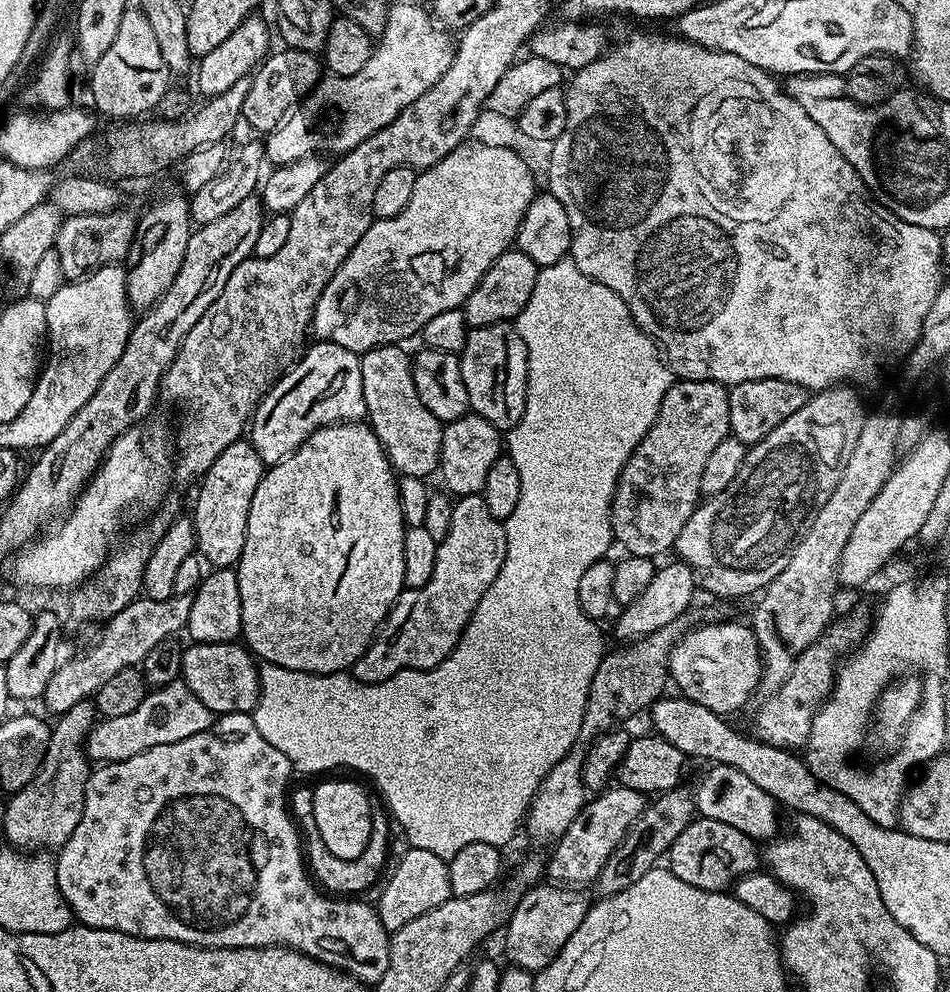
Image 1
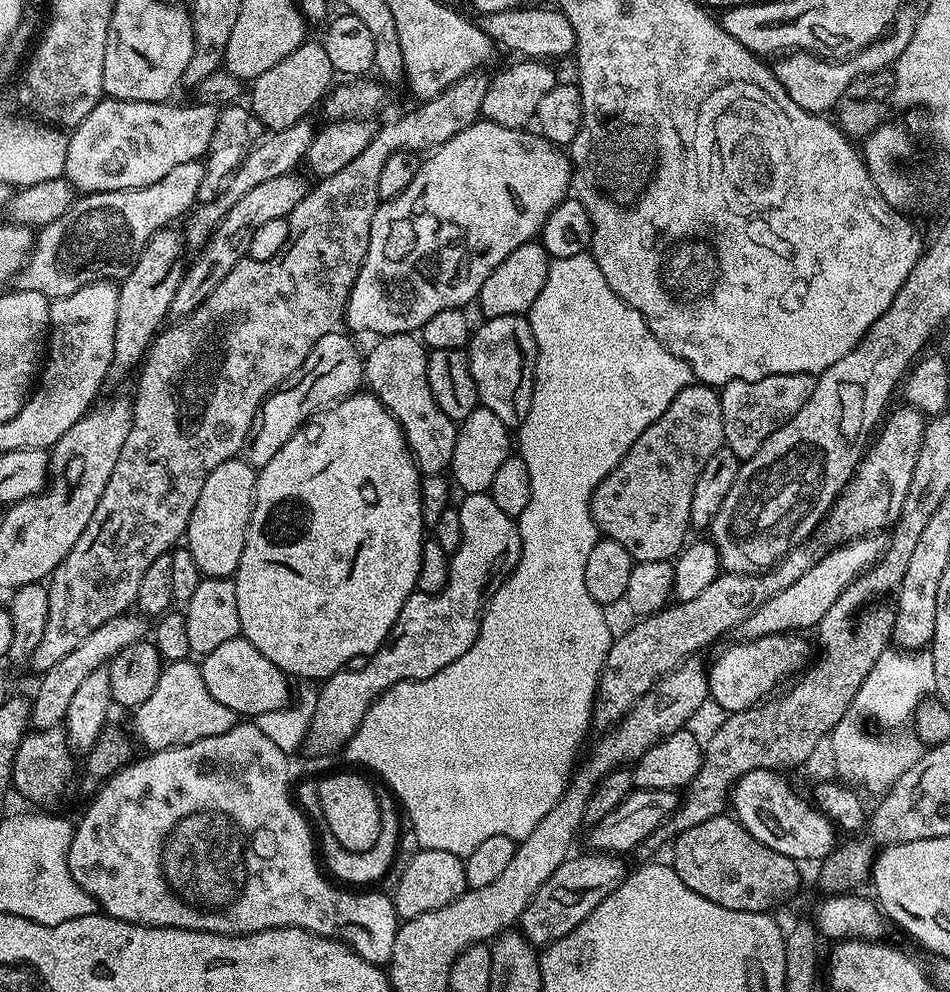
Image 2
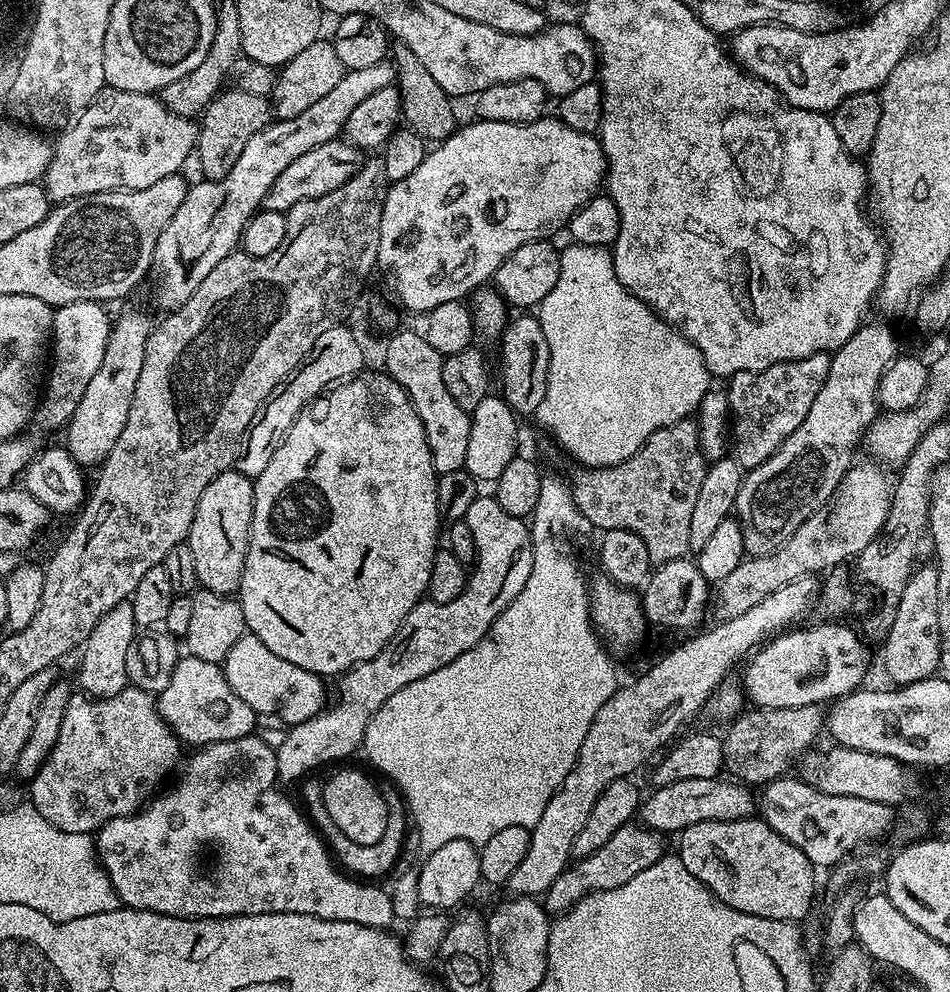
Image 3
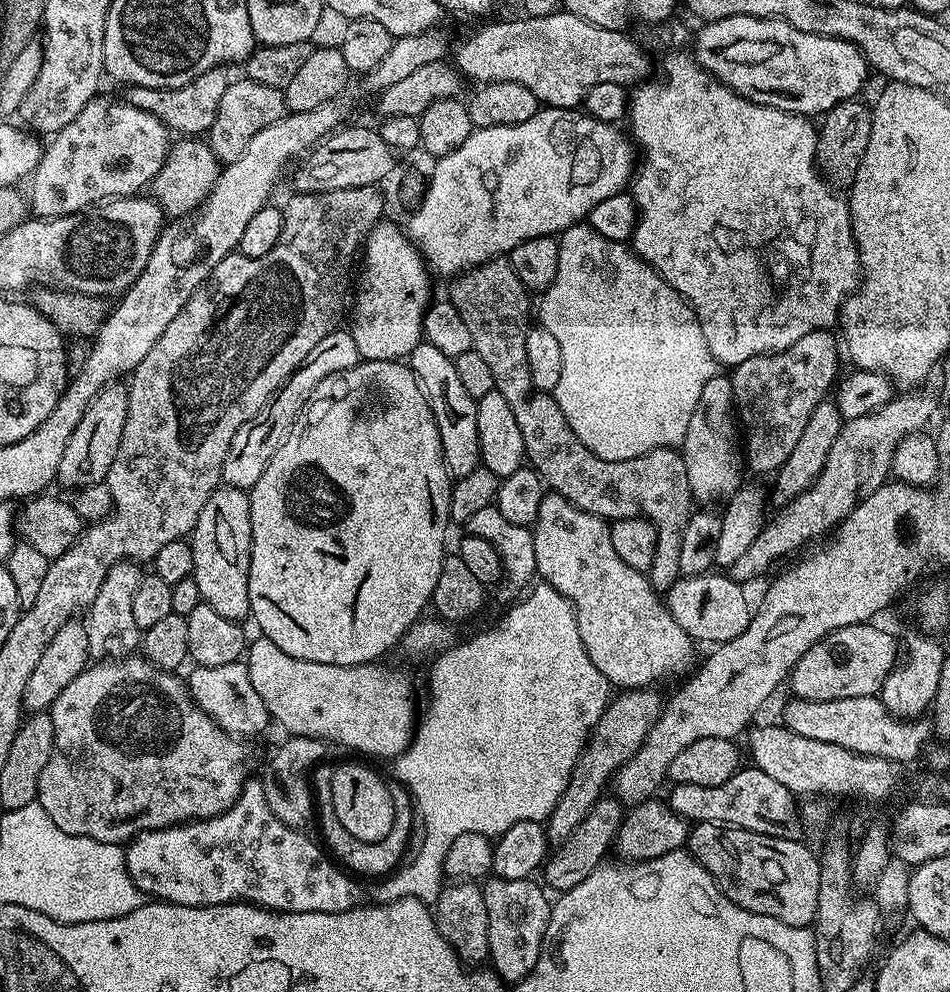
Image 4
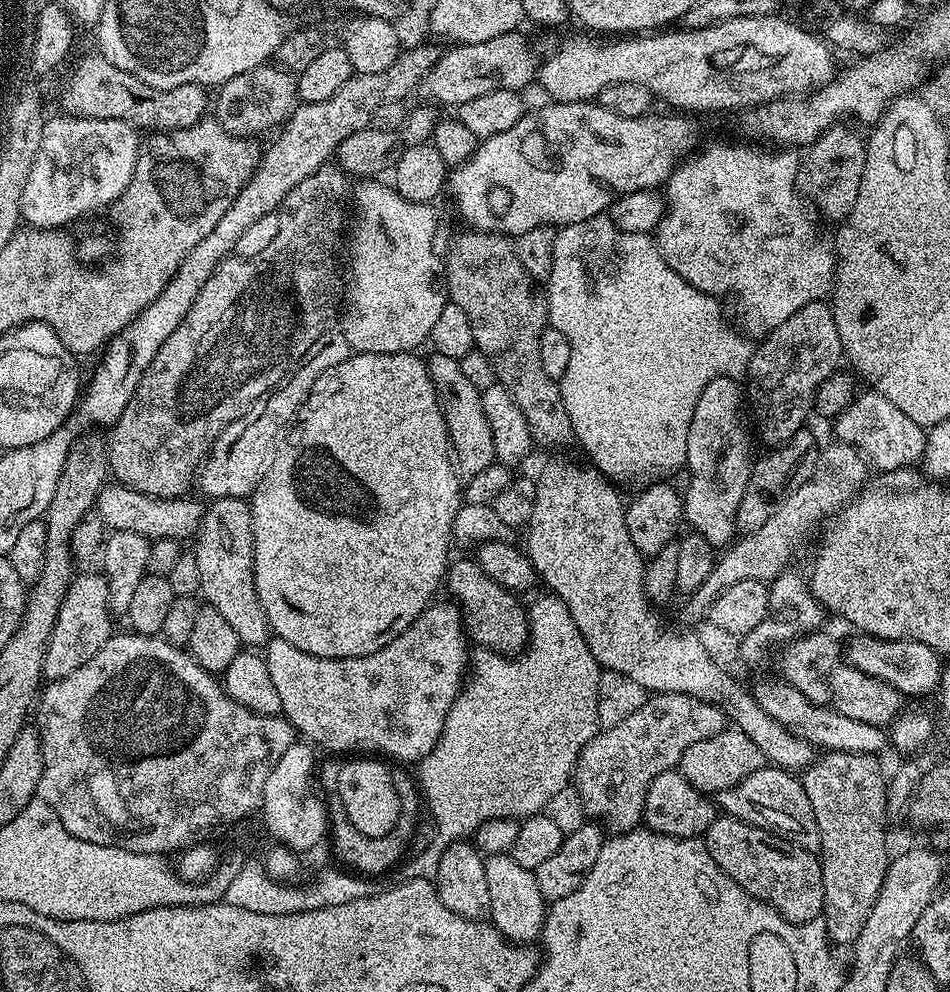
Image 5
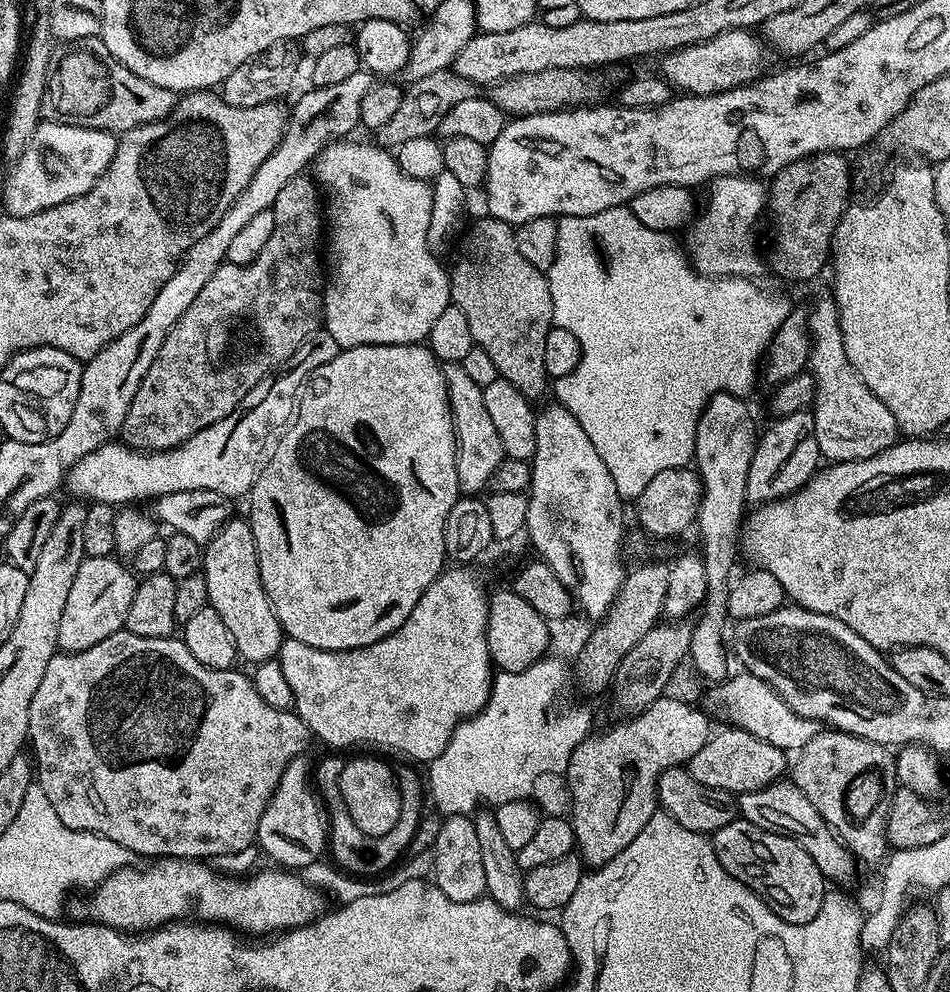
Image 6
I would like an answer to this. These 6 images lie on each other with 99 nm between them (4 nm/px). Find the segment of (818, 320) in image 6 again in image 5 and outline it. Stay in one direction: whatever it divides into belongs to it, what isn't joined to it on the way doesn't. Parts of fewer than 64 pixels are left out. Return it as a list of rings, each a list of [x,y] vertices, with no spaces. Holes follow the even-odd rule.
[[[867,390],[855,397],[852,403],[839,412],[835,417],[835,439],[842,444],[849,444],[855,448],[865,461],[877,473],[893,472],[898,468],[910,468],[919,465],[919,460],[926,456],[928,433],[925,428],[918,426],[894,402],[887,400],[875,390]],[[876,467],[876,468],[875,468]]]

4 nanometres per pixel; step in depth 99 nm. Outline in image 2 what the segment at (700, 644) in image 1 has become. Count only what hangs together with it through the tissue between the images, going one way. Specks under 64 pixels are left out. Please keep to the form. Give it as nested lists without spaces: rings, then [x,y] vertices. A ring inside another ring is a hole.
[[[803,635],[763,636],[757,640],[745,640],[730,645],[712,665],[709,663],[706,668],[711,703],[714,702],[718,707],[724,708],[725,713],[741,712],[771,697],[785,681],[803,672],[809,663],[808,644],[800,636]]]

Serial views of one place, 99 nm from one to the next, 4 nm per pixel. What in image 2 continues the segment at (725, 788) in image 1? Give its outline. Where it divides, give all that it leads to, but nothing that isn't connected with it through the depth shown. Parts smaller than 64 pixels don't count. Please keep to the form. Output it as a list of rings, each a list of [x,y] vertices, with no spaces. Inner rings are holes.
[[[750,770],[732,788],[730,793],[730,812],[742,827],[749,832],[762,846],[778,850],[797,862],[803,860],[823,861],[837,847],[838,829],[827,816],[820,813],[815,803],[803,800],[786,781],[779,771]]]

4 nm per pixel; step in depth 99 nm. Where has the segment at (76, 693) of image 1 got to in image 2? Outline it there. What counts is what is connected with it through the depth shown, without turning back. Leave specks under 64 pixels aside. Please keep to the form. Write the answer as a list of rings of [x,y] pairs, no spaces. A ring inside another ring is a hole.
[[[127,612],[115,616],[109,622],[103,623],[98,630],[94,630],[77,649],[59,659],[50,670],[41,673],[36,694],[30,702],[32,706],[29,720],[31,727],[35,731],[48,731],[61,727],[71,699],[74,698],[75,691],[82,686],[83,679],[88,678],[94,670],[105,667],[122,649],[143,641],[147,637],[147,630],[149,633],[150,624],[143,615]]]

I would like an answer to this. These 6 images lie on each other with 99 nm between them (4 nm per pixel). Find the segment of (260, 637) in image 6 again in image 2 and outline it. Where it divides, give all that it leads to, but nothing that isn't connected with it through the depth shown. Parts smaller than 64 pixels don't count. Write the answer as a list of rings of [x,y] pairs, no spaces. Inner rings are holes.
[[[244,458],[227,460],[210,470],[210,478],[206,478],[202,494],[198,494],[198,502],[194,502],[194,514],[190,514],[186,533],[186,546],[190,554],[194,554],[194,562],[198,562],[201,577],[235,577],[248,537],[257,475],[257,469]]]

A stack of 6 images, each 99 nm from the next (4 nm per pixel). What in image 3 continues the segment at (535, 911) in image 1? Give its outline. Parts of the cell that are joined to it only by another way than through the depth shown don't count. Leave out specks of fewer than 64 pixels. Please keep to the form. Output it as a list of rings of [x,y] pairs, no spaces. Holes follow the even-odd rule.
[[[636,822],[622,825],[614,834],[614,838],[606,842],[606,846],[594,850],[594,854],[586,858],[569,863],[564,872],[554,878],[554,882],[542,897],[544,911],[549,914],[563,914],[589,892],[605,892],[630,882],[634,874],[642,874],[646,866],[654,866],[654,862],[666,855],[664,840],[665,837],[653,828],[645,828]]]

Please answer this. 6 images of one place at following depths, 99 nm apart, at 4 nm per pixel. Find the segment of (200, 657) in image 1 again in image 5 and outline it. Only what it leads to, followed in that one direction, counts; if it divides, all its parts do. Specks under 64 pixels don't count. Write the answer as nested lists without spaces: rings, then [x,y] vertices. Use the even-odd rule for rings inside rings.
[[[452,602],[429,604],[413,624],[406,626],[406,630],[394,638],[394,642],[382,646],[382,650],[374,654],[341,660],[318,658],[290,646],[290,642],[272,638],[262,655],[270,679],[278,690],[278,699],[282,702],[280,711],[293,729],[304,735],[301,737],[305,741],[316,746],[321,744],[332,752],[376,747],[378,751],[385,752],[380,753],[385,757],[393,756],[400,760],[396,762],[419,762],[432,753],[442,734],[446,714],[460,693],[470,664],[470,648],[460,622],[460,609]]]

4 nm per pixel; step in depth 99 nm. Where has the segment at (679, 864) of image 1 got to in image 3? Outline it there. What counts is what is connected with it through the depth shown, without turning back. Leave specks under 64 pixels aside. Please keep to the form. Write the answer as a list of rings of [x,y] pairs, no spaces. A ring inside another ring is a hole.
[[[762,818],[707,820],[679,833],[682,866],[726,906],[758,918],[800,922],[816,896],[817,869]]]

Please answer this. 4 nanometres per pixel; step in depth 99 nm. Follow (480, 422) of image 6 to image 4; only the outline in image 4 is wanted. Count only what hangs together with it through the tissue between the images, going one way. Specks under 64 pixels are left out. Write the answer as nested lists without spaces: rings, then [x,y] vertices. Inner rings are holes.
[[[421,342],[406,357],[406,363],[416,376],[426,402],[438,422],[438,438],[442,438],[442,458],[448,467],[448,475],[459,478],[470,474],[470,470],[481,467],[480,447],[478,446],[478,410],[477,400],[466,394],[453,357],[442,354],[435,346]]]

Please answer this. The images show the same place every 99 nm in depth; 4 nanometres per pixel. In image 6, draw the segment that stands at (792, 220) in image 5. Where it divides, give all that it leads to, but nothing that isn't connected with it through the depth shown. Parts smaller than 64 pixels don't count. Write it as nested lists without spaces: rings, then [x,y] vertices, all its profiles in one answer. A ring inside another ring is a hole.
[[[751,175],[719,176],[707,185],[708,205],[687,229],[686,255],[701,276],[740,276],[756,278],[760,256],[756,253],[756,223],[766,212],[766,184]]]

